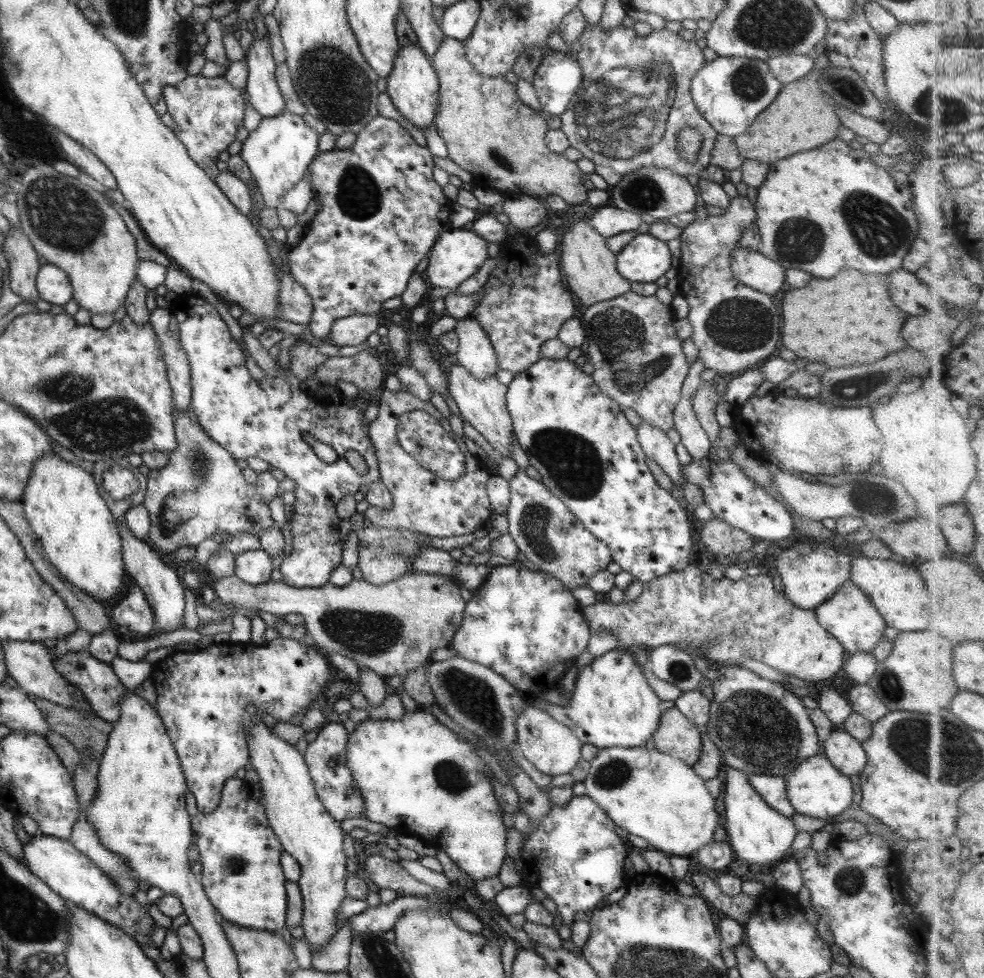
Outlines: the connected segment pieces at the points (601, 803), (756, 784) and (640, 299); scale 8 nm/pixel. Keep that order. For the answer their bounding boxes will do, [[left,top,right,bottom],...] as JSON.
[[583,746,718,857],[746,774,795,818],[581,290,689,433]]

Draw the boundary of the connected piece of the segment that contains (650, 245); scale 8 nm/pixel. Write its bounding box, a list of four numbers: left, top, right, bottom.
[617,230,672,282]

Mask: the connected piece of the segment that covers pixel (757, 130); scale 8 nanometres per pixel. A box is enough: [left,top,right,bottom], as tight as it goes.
[733,52,842,164]

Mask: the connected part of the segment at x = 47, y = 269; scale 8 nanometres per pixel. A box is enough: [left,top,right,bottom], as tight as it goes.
[37,262,73,306]

